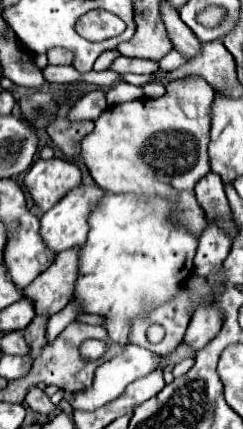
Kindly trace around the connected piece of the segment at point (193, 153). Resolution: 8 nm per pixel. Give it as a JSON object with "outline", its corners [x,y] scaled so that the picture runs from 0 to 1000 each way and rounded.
{"outline":[[[778,175],[687,193],[687,212],[646,231],[556,231],[490,245],[457,245],[391,277],[391,301],[333,329],[333,366],[391,417],[391,427],[457,450],[564,450],[564,455],[654,455],[720,473],[720,510],[819,552],[844,529],[844,497],[802,469],[794,436],[811,417],[852,408],[852,338],[860,338],[860,245],[877,231],[877,203],[811,175]]]}

